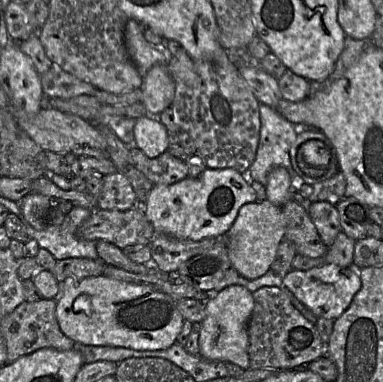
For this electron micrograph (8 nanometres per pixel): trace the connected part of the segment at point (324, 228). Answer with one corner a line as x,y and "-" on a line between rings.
317,201
310,205
307,213
323,243
329,248
343,231
338,210
328,201

